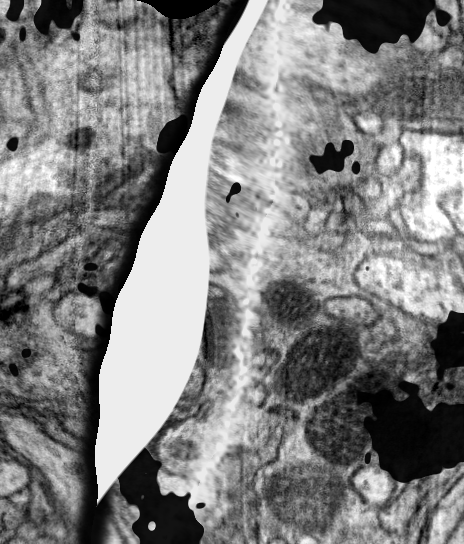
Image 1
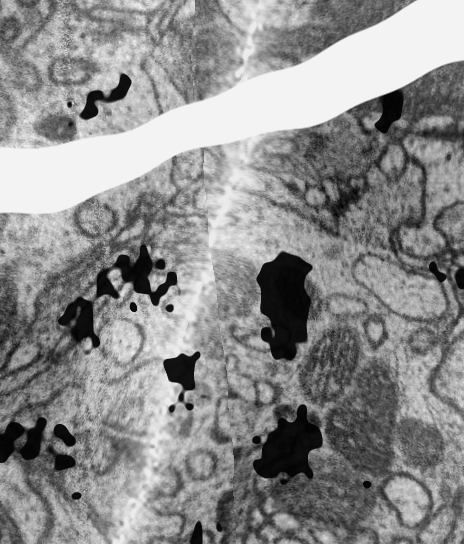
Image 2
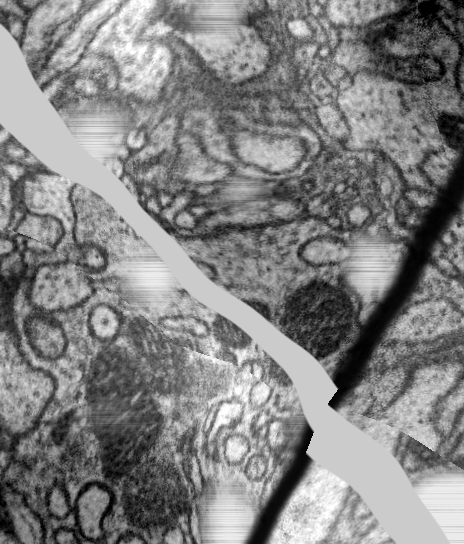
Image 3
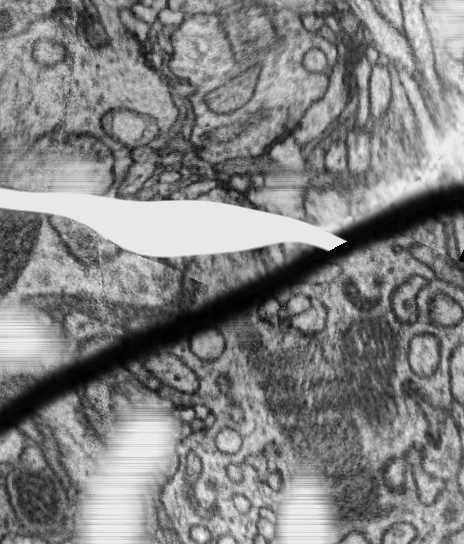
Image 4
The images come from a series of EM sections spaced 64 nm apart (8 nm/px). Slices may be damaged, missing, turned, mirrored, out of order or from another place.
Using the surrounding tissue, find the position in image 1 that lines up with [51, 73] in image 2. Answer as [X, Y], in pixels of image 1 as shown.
[79, 81]

